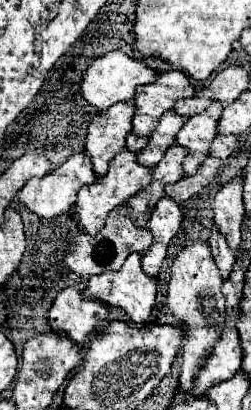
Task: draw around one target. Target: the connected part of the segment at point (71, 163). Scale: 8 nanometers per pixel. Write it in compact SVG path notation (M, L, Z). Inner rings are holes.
M77 153L77 155L71 155L59 169L47 173L45 177L41 179L29 179L29 183L25 183L25 187L19 191L19 199L21 203L37 213L39 217L45 217L45 219L51 219L51 217L57 217L65 211L69 211L75 201L77 201L77 191L83 187L83 185L89 185L93 183L97 177L95 177L95 171L93 171L93 163L89 159L89 155L85 153Z

